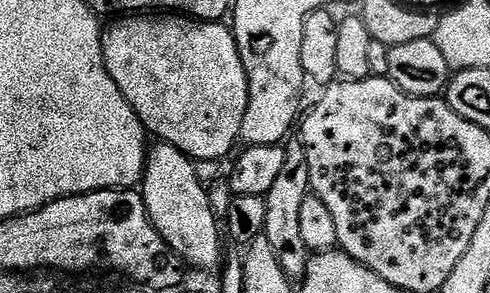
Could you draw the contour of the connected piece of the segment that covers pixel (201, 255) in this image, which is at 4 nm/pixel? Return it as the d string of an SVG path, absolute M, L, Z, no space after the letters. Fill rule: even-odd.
M163 143L153 144L148 150L148 159L144 167L144 176L142 178L142 192L146 211L150 215L150 223L166 239L166 243L173 249L185 266L196 269L215 269L219 270L222 265L224 249L220 246L220 237L222 241L222 225L218 220L218 214L212 209L210 199L208 198L209 190L206 185L199 181L196 174L196 164L192 158L187 157L178 147L166 145Z

